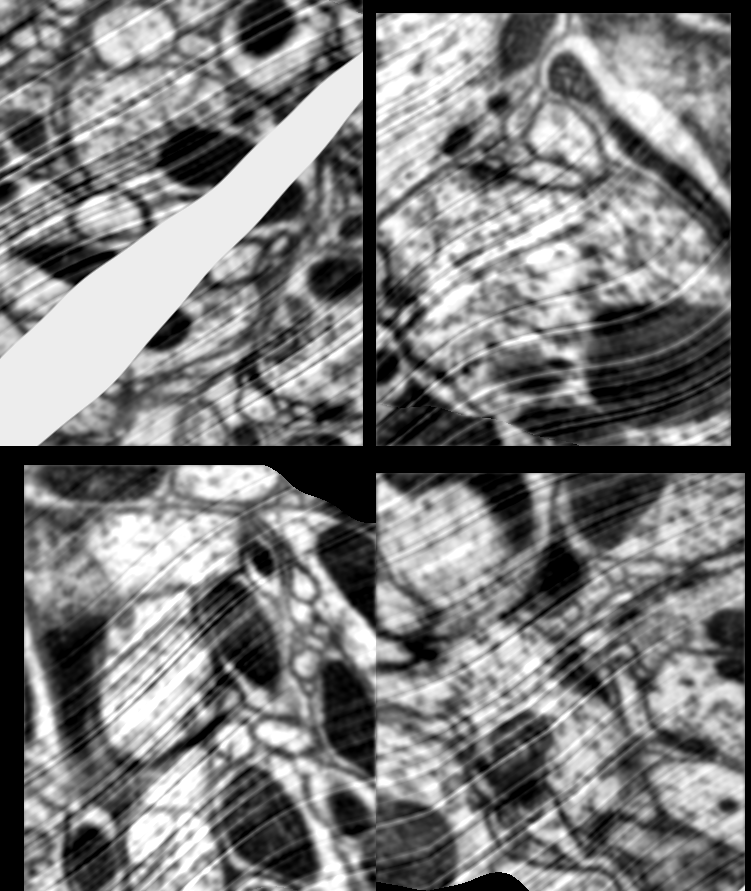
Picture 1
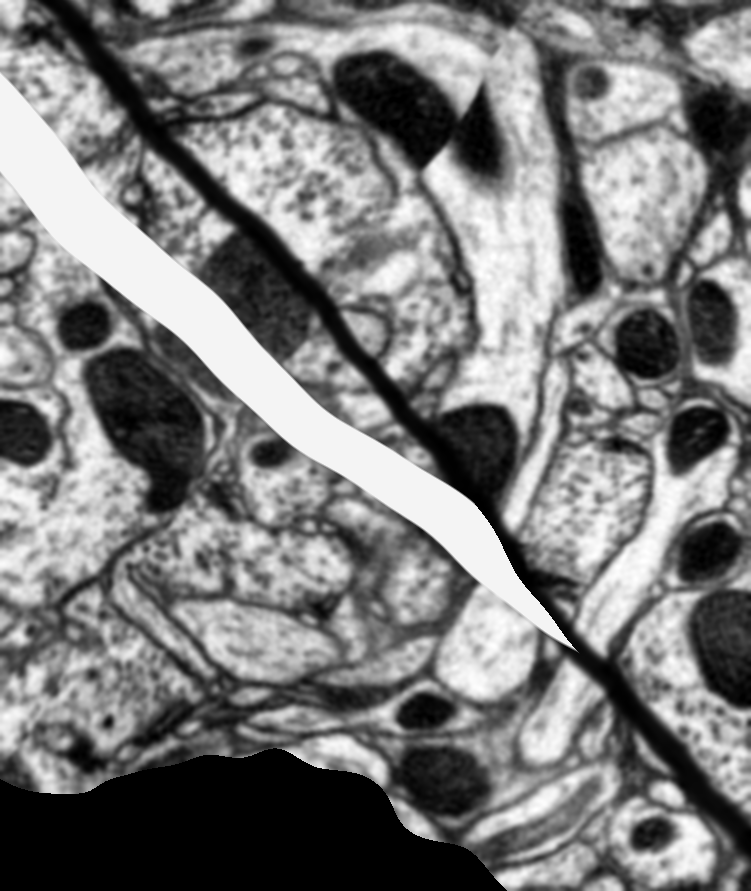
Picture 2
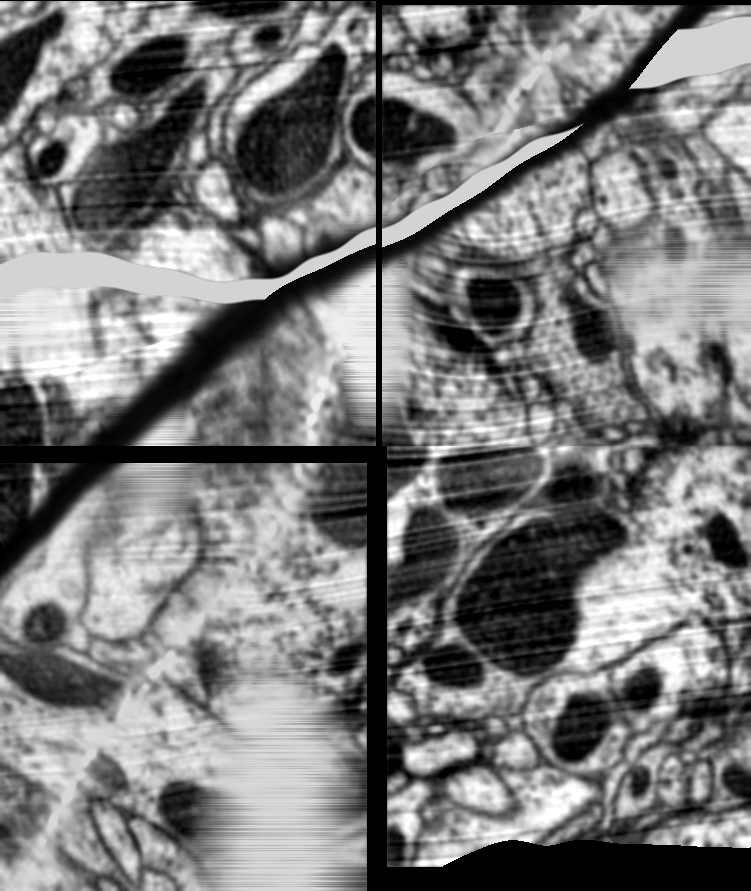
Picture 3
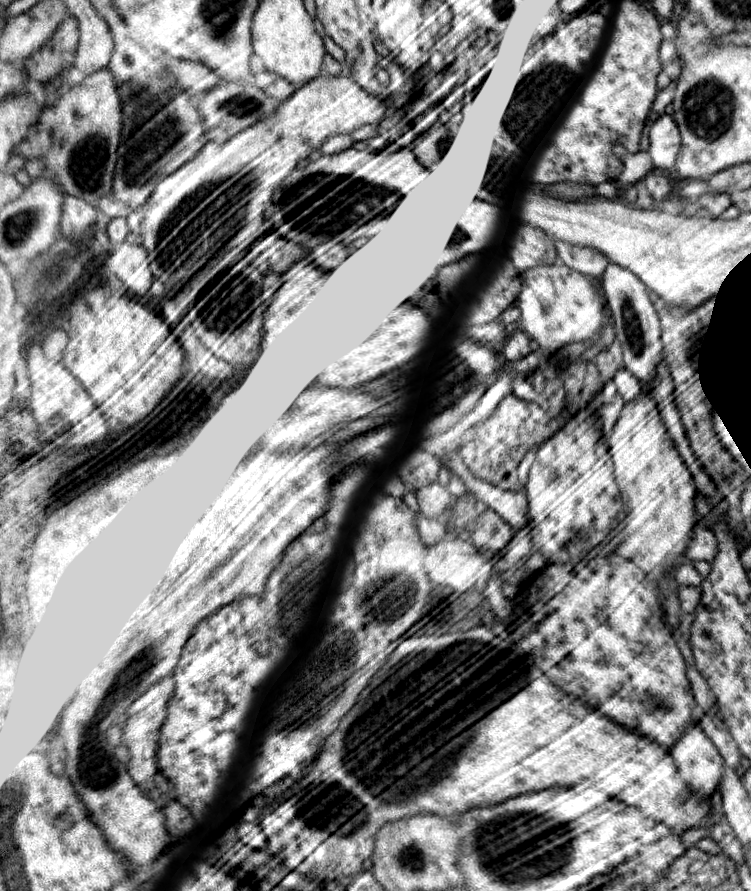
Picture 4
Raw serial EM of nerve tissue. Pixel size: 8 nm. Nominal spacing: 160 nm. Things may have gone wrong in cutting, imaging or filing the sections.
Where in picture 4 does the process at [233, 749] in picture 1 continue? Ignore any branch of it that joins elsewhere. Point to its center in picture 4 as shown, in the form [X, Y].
[132, 267]

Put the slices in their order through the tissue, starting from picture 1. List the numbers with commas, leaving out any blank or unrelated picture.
1, 3, 4, 2

